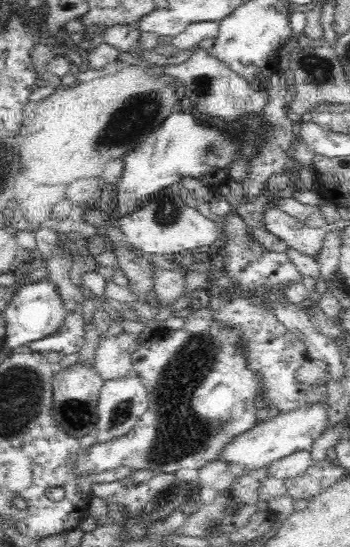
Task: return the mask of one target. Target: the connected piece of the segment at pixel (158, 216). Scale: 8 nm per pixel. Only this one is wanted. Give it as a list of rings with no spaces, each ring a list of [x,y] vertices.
[[[178,183],[157,191],[143,207],[120,219],[119,229],[128,244],[148,254],[171,258],[174,254],[187,251],[214,249],[220,235],[218,223],[215,223],[215,219],[204,217],[197,209],[187,207],[181,198],[181,188]]]

